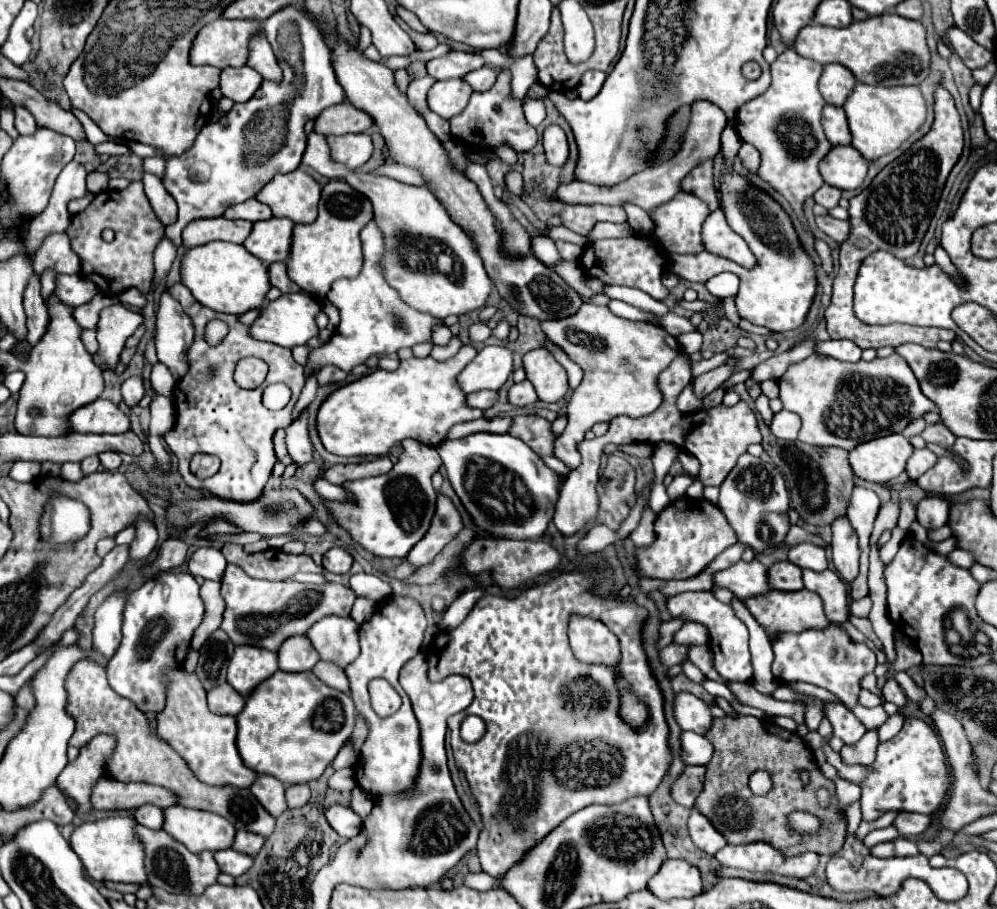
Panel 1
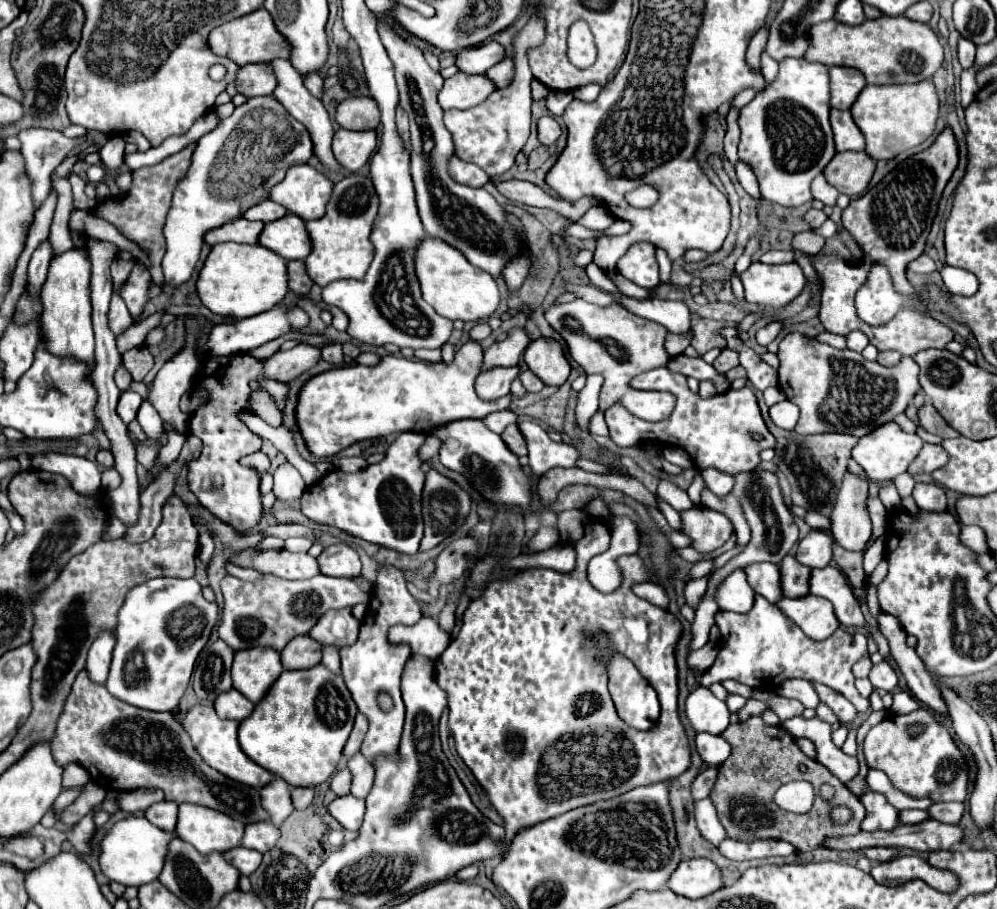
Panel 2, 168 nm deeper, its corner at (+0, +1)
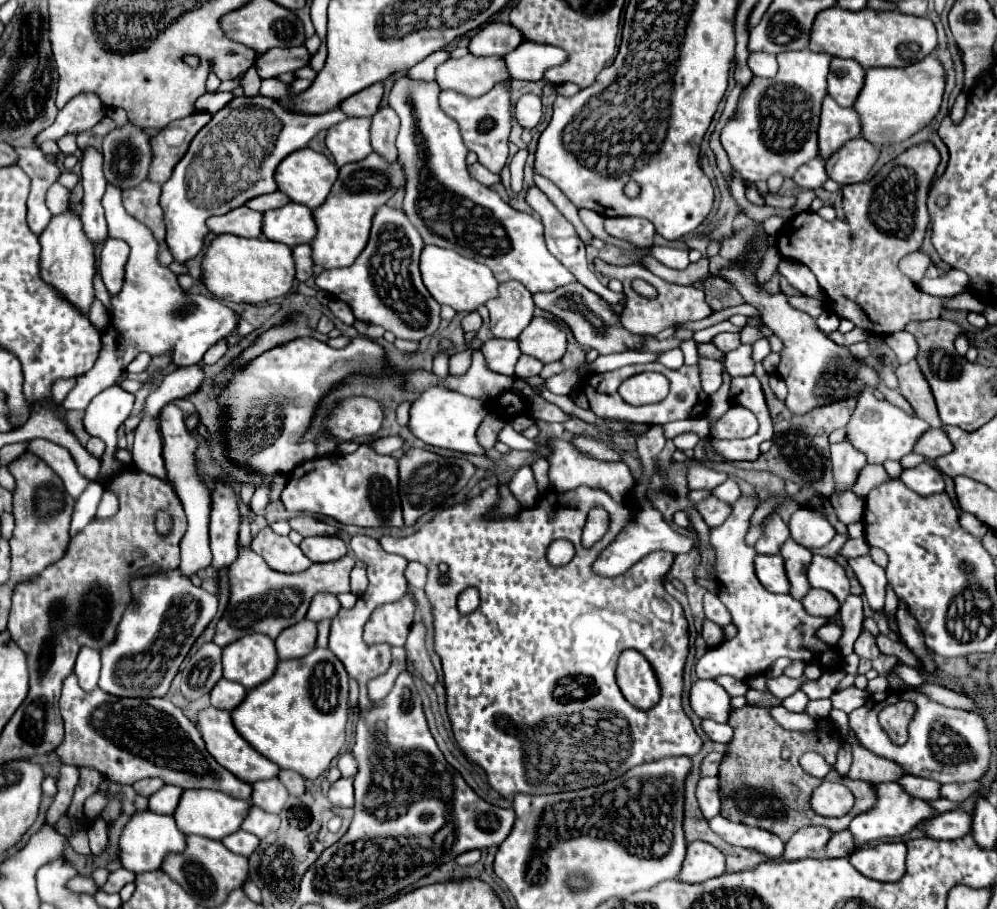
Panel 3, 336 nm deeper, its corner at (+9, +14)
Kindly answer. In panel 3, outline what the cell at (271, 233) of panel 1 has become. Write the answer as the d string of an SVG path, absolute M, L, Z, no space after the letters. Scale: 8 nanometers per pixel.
M287 203L263 215L263 235L289 247L311 243L317 233L311 209L299 203Z

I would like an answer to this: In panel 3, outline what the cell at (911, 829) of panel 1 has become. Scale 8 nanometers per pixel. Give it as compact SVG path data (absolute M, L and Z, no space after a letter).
M951 783L951 785L941 785L941 797L949 799L949 801L963 801L967 797L971 797L975 791L979 789L979 783Z

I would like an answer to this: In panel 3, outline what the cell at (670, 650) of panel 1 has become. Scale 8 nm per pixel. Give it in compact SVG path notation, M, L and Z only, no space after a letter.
M777 511L769 513L761 523L761 539L755 543L755 551L763 555L779 553L779 547L789 539L789 529Z

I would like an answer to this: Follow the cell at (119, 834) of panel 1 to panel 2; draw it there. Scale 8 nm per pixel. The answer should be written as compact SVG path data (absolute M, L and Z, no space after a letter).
M130 816L126 820L116 822L102 840L100 846L100 868L102 872L124 886L142 886L156 880L164 868L164 860L168 854L168 844L176 838L176 832L160 830L150 824L144 816Z

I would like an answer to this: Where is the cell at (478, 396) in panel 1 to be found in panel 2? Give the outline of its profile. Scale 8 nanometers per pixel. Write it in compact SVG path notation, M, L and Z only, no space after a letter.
M510 366L510 368L492 368L482 372L476 378L476 394L482 400L496 400L500 396L506 396L510 392L510 384L512 380L518 376L520 368L518 366Z

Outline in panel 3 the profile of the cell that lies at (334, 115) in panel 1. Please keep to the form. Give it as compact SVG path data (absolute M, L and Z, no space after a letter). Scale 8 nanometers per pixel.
M373 83L365 89L361 89L359 93L347 97L345 101L341 101L339 109L347 117L373 117L375 111L379 109L381 99L383 99L383 85Z

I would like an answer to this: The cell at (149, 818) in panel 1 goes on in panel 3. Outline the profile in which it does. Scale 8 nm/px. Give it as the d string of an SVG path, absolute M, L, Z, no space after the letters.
M163 785L157 793L153 793L149 797L149 809L153 813L163 813L163 815L171 815L179 803L179 797L181 797L181 791L179 787L175 785Z

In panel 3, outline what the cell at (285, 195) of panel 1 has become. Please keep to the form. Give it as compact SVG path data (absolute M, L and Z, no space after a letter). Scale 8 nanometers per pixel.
M309 147L301 149L301 151L295 151L289 157L285 157L285 161L281 161L277 171L275 171L277 189L283 191L285 195L289 195L291 201L301 203L309 209L319 207L327 199L335 179L337 179L337 165L333 165L323 153L317 153Z

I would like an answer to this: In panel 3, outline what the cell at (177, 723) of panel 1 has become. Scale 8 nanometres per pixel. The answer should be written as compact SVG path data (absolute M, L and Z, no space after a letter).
M211 705L201 709L197 713L197 727L199 727L199 733L205 741L205 747L207 751L215 757L215 761L219 761L219 765L223 765L225 769L229 769L235 777L239 777L241 781L247 781L247 783L255 783L255 781L261 781L261 779L271 779L277 775L279 767L275 763L271 763L269 759L265 759L263 755L259 755L233 727L231 723L231 717L229 717L229 711L223 711L223 709L213 709Z

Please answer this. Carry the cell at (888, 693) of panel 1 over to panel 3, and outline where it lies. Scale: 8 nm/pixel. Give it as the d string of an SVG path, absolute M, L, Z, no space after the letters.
M861 633L861 635L859 635L859 639L855 641L855 653L857 653L861 659L869 659L869 661L873 661L873 659L877 659L877 657L883 655L883 653L879 651L877 643L875 643L875 637L871 637L869 633Z

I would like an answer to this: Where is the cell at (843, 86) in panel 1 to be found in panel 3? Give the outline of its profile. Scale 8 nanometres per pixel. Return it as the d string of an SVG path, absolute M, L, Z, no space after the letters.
M831 59L829 77L827 77L827 93L843 107L853 107L861 87L863 87L865 71L853 59Z

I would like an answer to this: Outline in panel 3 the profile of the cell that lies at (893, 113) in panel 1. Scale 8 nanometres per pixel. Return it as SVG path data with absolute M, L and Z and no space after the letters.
M931 55L905 69L867 69L865 73L865 83L853 109L861 119L861 137L869 143L883 147L905 141L937 115L945 87L945 73L941 63Z

